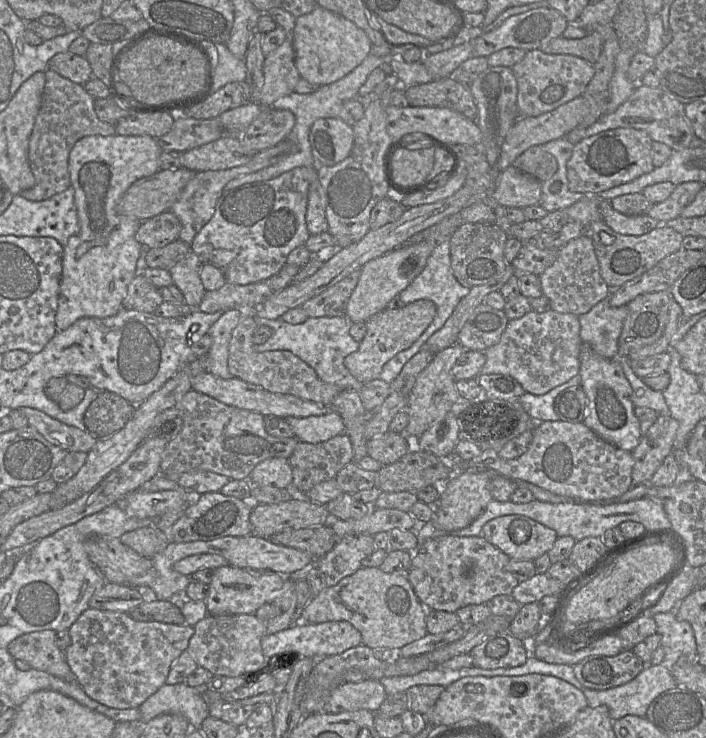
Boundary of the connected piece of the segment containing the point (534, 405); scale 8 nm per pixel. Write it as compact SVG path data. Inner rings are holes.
M579 375L543 395L526 392L519 397L519 401L536 422L559 421L560 418L554 409L555 398L560 392L571 386L582 386Z

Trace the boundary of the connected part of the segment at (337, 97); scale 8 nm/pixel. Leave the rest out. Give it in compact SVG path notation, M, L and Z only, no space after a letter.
M370 53L365 60L348 75L336 82L318 87L314 93L298 94L292 92L277 99L270 107L279 110L289 110L295 115L295 126L287 138L287 140L295 146L294 150L289 154L279 157L274 164L266 168L232 179L226 184L225 191L246 183L270 180L297 167L313 167L314 158L309 142L310 127L319 118L339 118L339 113L344 104L358 96L359 89L366 82L369 74L375 68L380 67L382 63L387 62L383 58Z

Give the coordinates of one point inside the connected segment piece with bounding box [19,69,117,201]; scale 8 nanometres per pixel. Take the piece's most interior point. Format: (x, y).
(67, 114)

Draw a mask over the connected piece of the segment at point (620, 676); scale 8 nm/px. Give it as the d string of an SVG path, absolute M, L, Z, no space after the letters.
M624 649L615 656L589 656L576 663L573 670L582 686L607 690L631 681L645 667L645 663L631 649Z

